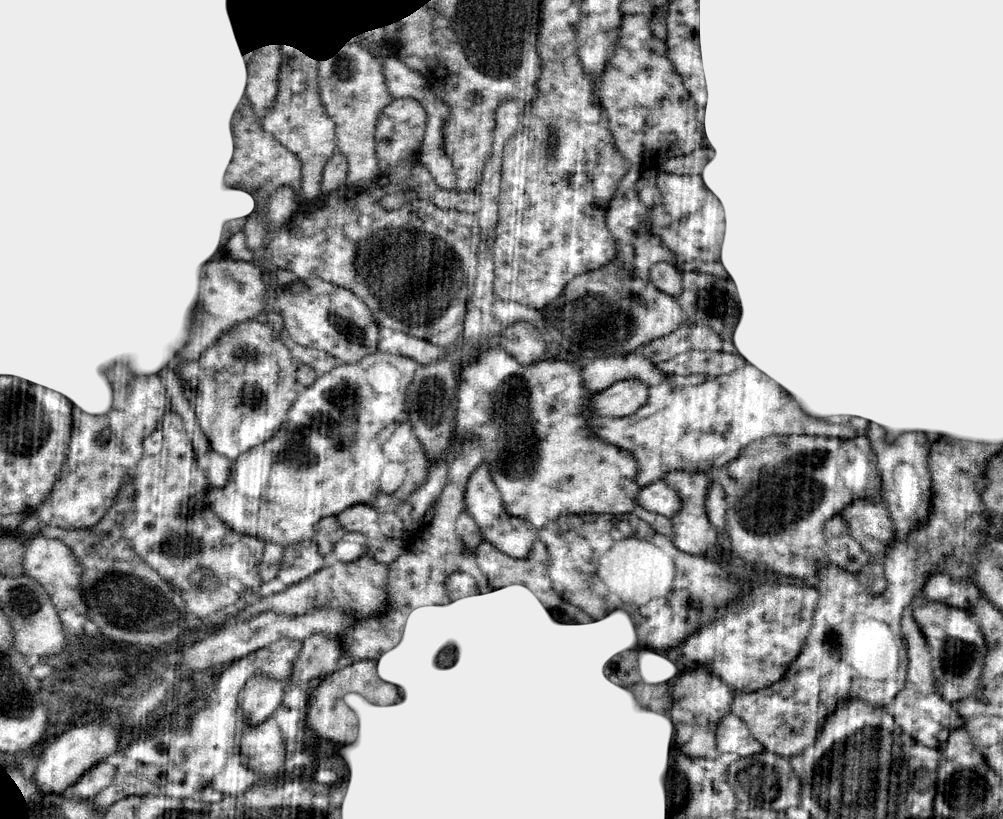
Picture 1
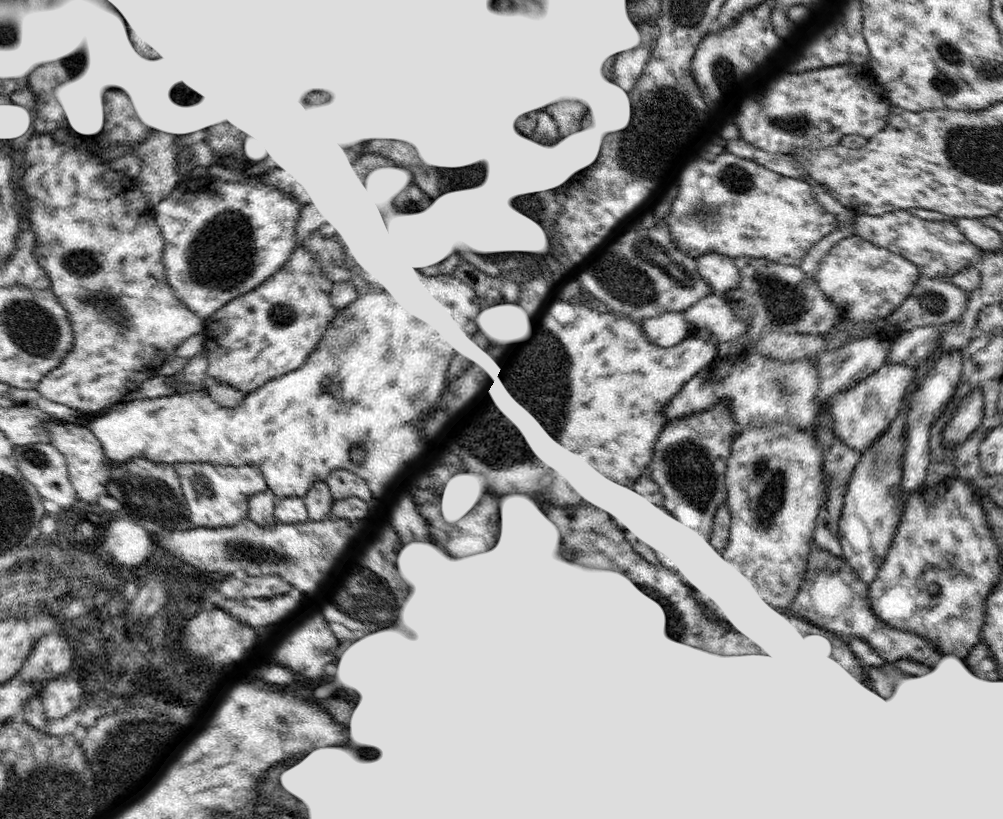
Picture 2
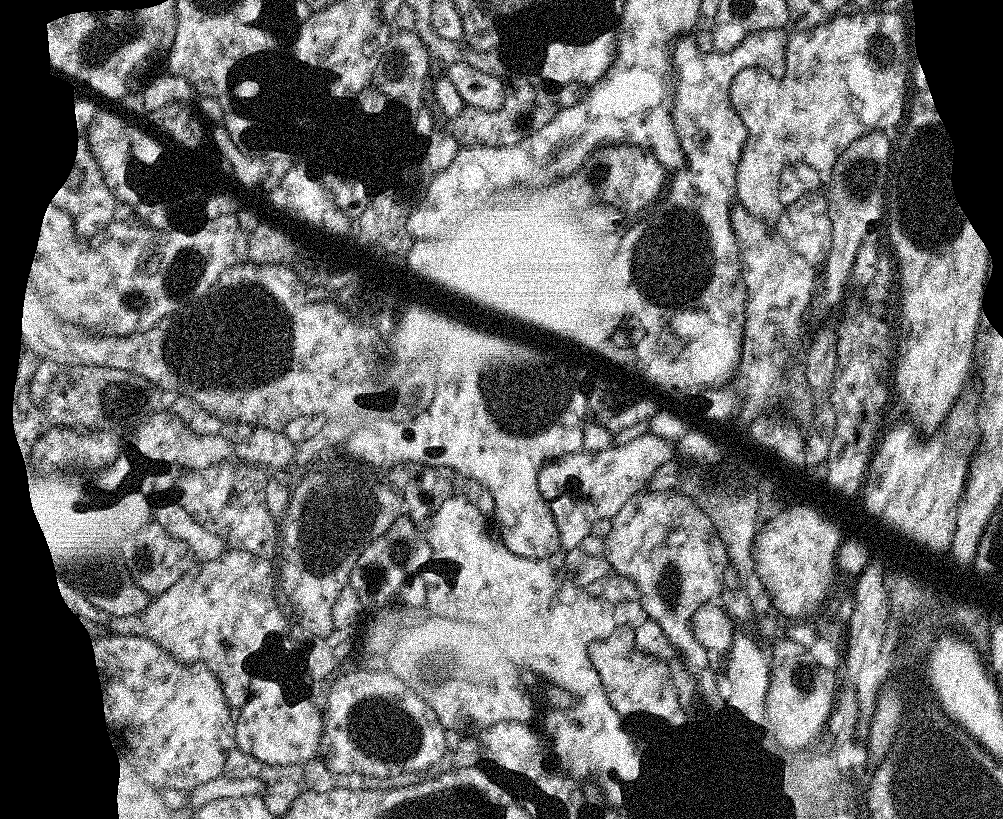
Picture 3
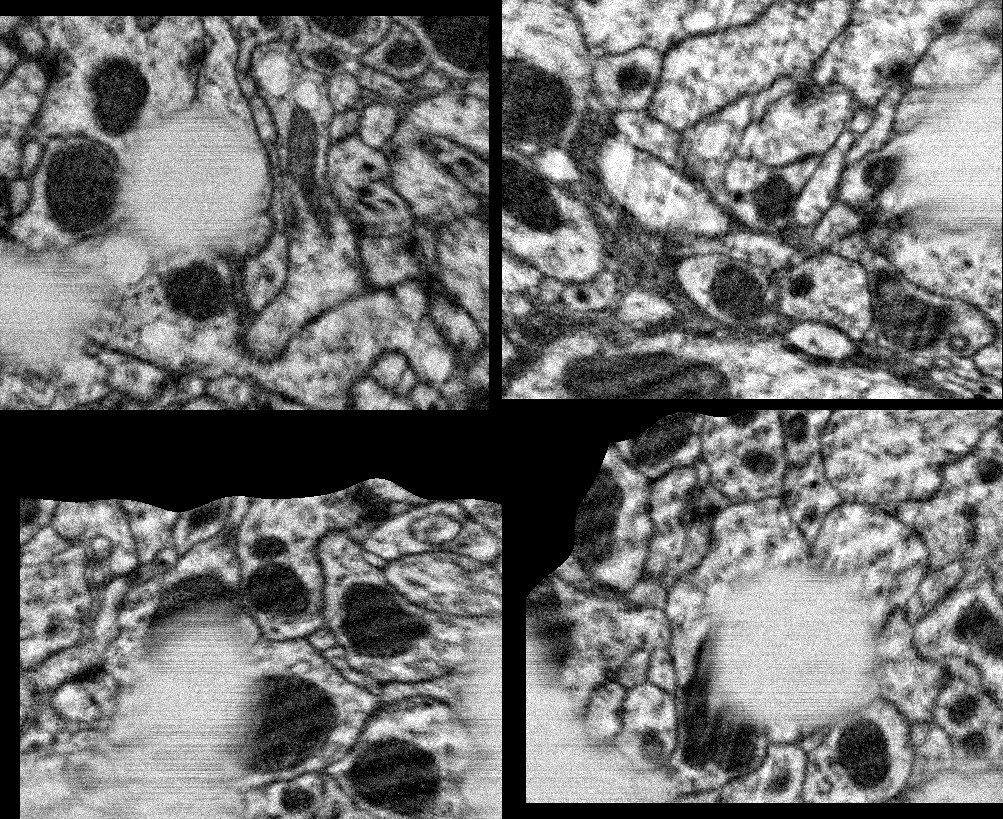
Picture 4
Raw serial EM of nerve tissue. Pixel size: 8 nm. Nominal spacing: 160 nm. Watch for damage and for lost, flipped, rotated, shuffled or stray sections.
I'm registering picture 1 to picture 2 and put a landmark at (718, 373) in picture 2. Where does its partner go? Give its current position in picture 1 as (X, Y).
(687, 390)

